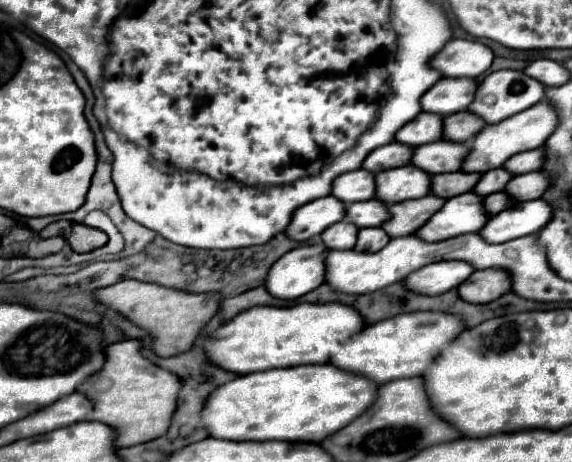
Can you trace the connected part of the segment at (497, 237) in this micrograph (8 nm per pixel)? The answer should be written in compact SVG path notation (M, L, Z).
M543 198L531 202L517 202L517 206L511 206L509 210L491 216L491 220L481 230L481 236L487 242L501 244L507 240L541 232L551 218L553 218L553 208Z

